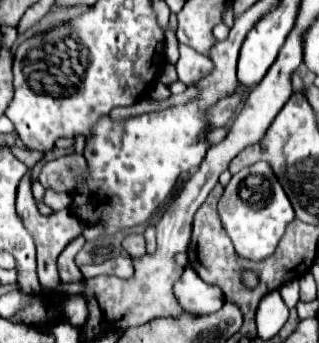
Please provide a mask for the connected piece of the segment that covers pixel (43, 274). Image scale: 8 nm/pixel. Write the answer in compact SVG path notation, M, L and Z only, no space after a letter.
M30 172L24 174L24 178L20 180L18 198L16 198L16 210L18 210L18 216L22 218L24 226L32 234L34 242L36 242L36 250L38 250L38 278L40 278L40 284L46 290L54 290L60 284L60 276L58 276L58 268L56 268L56 258L60 256L60 252L66 248L66 244L70 240L74 240L76 236L82 234L84 224L80 224L80 220L76 220L76 216L72 216L70 210L60 210L60 212L54 212L52 216L42 216L38 212L38 208L36 208L34 196L32 196L32 176L30 176Z

